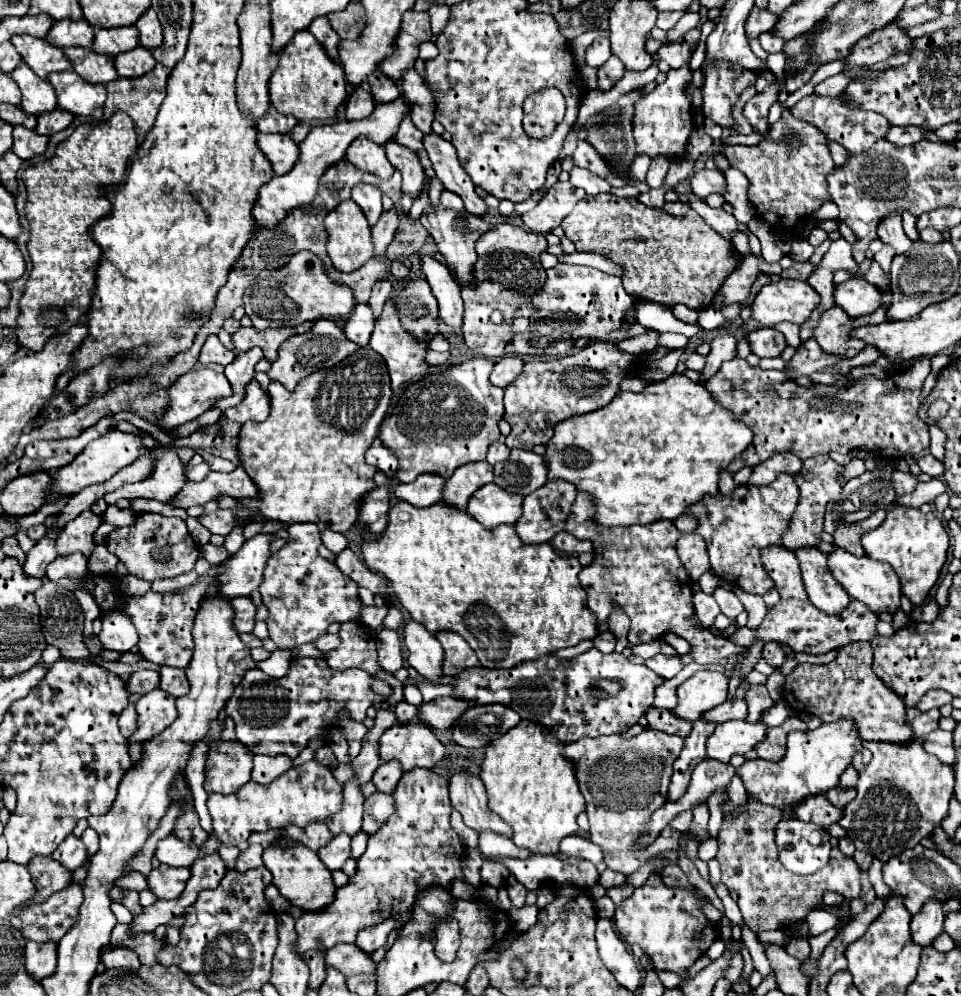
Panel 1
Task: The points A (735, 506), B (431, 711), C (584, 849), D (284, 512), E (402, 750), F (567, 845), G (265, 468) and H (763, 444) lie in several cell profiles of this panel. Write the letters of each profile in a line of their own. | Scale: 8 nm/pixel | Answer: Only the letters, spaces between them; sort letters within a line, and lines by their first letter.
A
B
C F
D G
E
H

